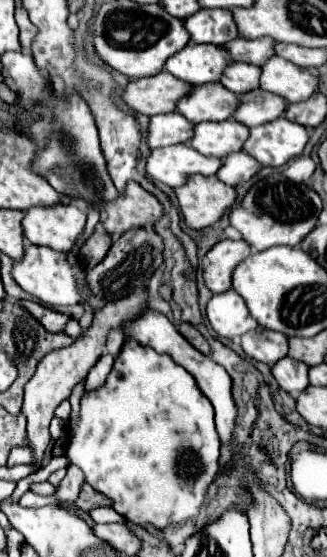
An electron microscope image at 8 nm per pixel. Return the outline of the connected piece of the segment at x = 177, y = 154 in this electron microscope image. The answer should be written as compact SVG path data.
M174 144L150 150L146 158L146 174L152 182L164 182L172 188L182 186L190 174L212 176L222 160L194 152L188 144Z

